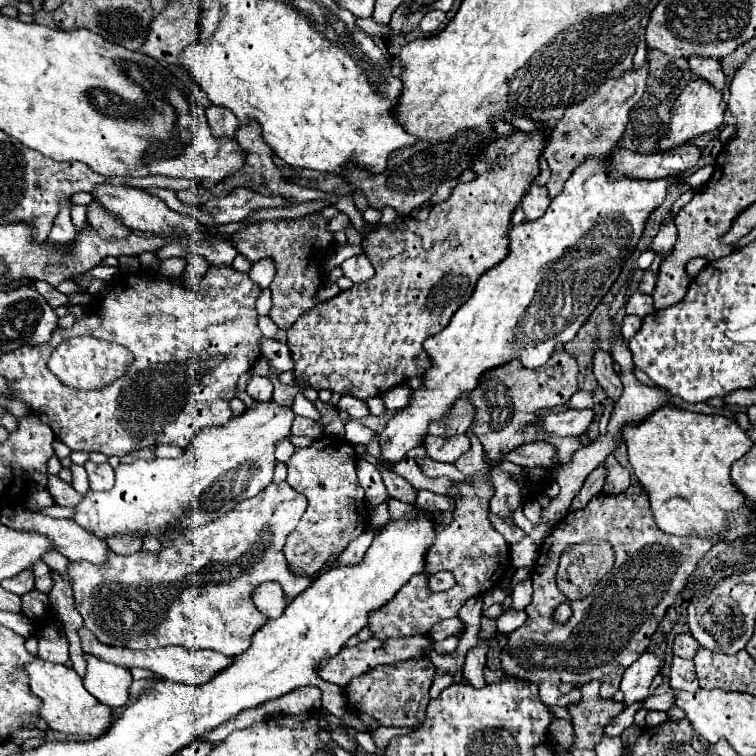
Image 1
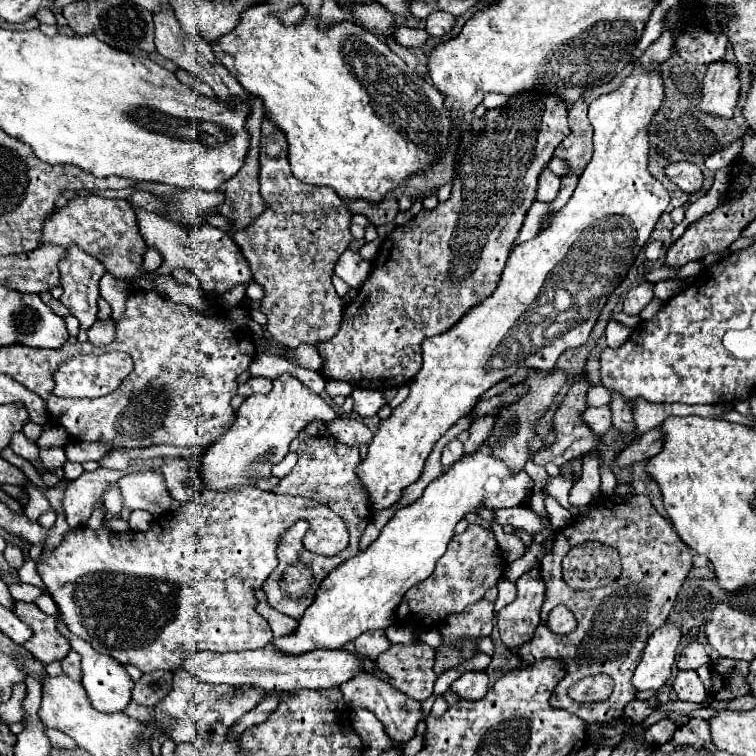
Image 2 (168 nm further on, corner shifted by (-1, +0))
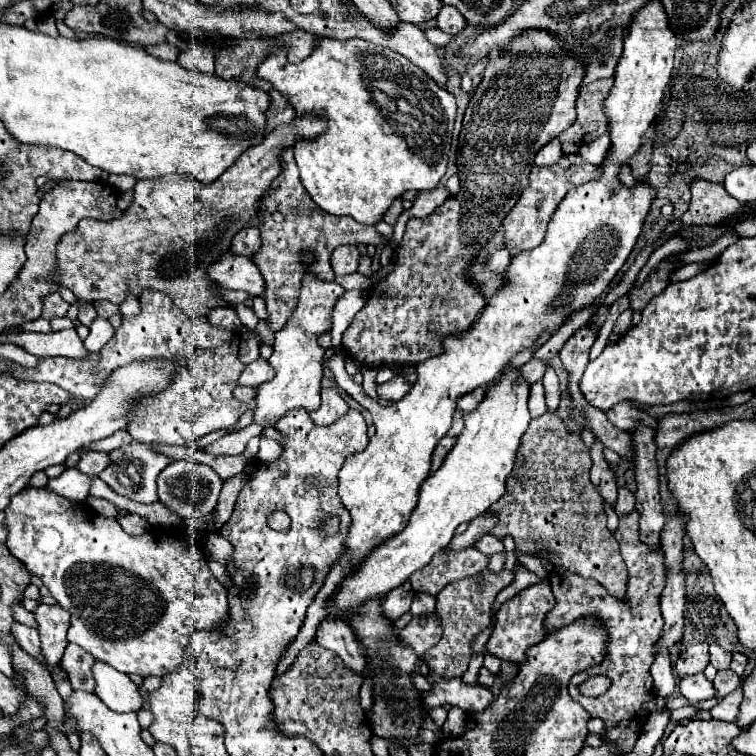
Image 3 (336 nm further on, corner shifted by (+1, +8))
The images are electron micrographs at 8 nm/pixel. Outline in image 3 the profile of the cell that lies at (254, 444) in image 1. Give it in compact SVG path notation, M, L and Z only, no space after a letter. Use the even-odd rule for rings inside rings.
M306 275L300 291L300 305L288 325L276 333L276 341L272 345L274 353L268 363L274 367L276 377L268 383L256 387L254 399L254 423L262 423L264 427L274 427L282 415L292 409L306 409L308 413L320 407L320 379L322 379L322 355L324 349L316 343L316 335L326 331L332 325L332 307L344 295L344 287L336 281L326 283L316 279L314 275Z

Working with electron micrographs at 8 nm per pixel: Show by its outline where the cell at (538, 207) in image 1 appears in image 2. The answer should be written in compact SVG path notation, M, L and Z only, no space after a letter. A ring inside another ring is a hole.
M548 167L542 171L540 179L538 179L538 193L536 193L536 199L538 201L554 201L556 195L558 195L558 189L560 189L560 177L554 175Z

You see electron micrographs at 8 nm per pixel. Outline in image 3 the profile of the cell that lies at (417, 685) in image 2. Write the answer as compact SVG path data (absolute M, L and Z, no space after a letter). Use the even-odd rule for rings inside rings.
M414 617L398 635L400 645L406 645L416 651L418 659L426 649L432 649L442 637L442 629L436 617Z

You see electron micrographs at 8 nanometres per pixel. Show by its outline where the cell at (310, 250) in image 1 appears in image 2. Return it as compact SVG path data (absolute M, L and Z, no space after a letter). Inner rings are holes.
M268 117L262 121L258 179L266 209L248 229L232 235L234 243L248 259L254 281L264 287L260 311L268 317L266 331L270 337L288 349L296 349L302 343L318 345L332 339L342 323L344 301L334 291L330 279L338 257L352 241L352 213L330 189L308 189L292 177L288 165L288 141L282 129L272 125ZM302 199L310 199L310 203L302 203ZM270 247L282 249L276 249L276 253L270 255Z

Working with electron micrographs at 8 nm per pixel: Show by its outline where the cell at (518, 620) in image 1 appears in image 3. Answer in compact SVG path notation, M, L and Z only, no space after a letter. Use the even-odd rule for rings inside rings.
M542 579L540 583L526 587L524 591L514 595L512 599L504 601L502 607L498 609L496 627L494 627L492 637L488 641L488 653L496 655L500 659L522 663L526 659L526 649L540 643L546 637L546 633L542 629L542 623L544 623L546 613L552 607L554 607L554 595L552 595L548 579Z

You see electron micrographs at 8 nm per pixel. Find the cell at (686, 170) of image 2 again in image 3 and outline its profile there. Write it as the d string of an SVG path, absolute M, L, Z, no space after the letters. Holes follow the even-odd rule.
M692 179L690 193L692 193L692 201L682 217L684 223L718 225L724 219L740 215L742 211L754 213L754 209L748 209L744 203L732 199L726 193L724 185L720 183L712 183L706 179Z

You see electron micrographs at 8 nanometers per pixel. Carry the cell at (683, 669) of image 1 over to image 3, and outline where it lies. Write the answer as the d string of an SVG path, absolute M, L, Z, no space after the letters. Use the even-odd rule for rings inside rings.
M702 673L682 677L678 683L678 689L692 703L700 701L700 699L712 699L714 697L714 687Z

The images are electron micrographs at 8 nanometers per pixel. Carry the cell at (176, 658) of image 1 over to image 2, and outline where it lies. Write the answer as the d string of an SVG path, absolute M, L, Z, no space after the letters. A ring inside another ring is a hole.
M272 643L254 649L254 651L242 651L242 653L214 653L214 651L198 651L190 655L184 663L184 669L194 673L200 681L220 685L256 685L266 691L284 691L290 693L294 689L328 689L342 685L356 673L356 669L362 669L362 661L348 653L348 651L312 651L302 655L288 655L278 651Z

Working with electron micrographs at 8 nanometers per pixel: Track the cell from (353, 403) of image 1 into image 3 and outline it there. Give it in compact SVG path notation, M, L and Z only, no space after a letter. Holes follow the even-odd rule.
M396 375L394 379L390 379L388 383L382 383L382 385L376 385L376 393L380 399L386 399L386 401L398 401L402 399L410 389L410 383L404 381L400 375Z

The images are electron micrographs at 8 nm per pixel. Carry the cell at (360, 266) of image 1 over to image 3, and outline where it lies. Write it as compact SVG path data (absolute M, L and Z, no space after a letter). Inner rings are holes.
M340 245L334 249L332 253L332 269L336 275L348 275L354 273L358 269L358 261L360 261L360 253L356 249L356 245Z

